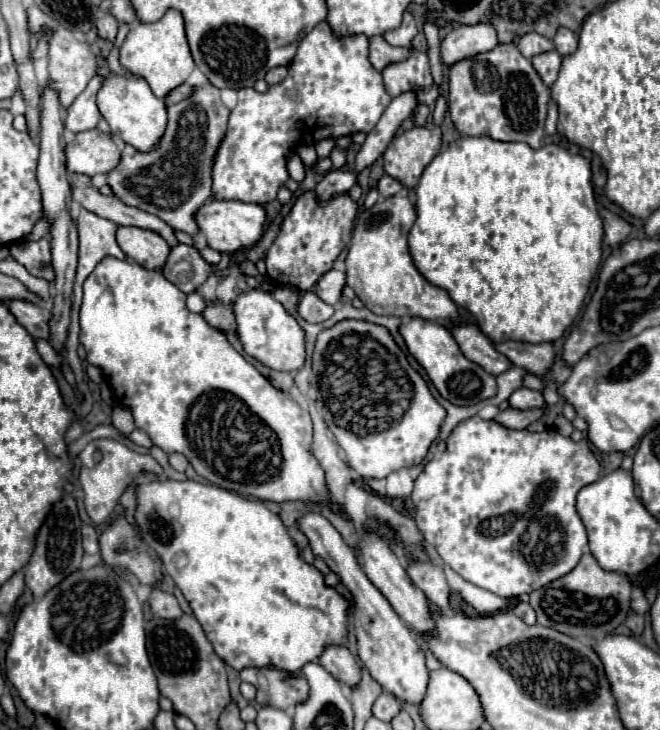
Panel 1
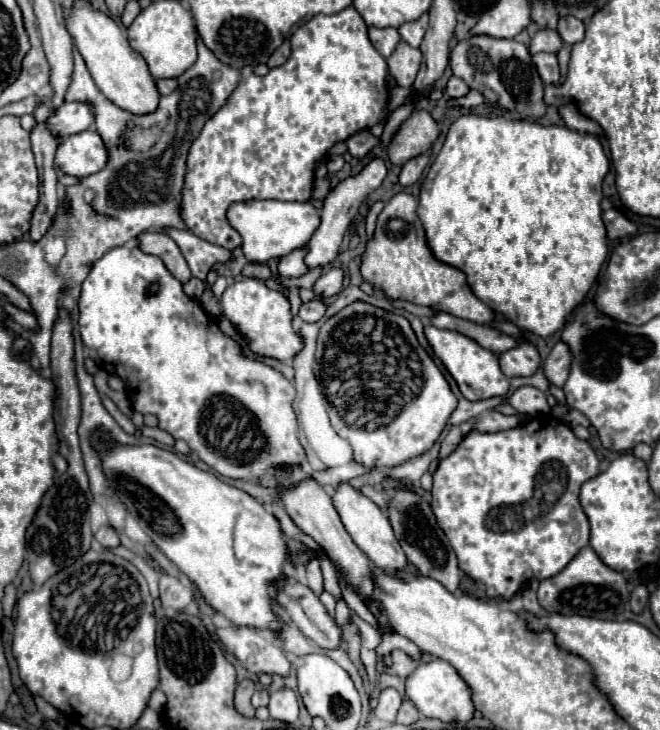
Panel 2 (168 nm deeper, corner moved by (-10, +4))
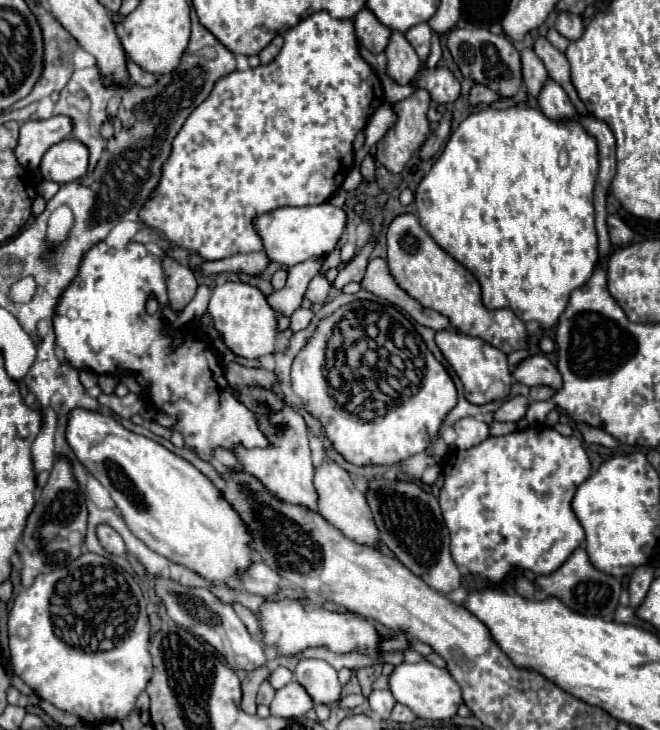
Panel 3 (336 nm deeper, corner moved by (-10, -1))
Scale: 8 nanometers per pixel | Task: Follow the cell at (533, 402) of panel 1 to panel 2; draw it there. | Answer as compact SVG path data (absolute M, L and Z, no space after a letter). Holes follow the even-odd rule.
M519 387L509 397L509 405L519 413L529 413L529 415L547 415L549 413L545 393L535 387Z

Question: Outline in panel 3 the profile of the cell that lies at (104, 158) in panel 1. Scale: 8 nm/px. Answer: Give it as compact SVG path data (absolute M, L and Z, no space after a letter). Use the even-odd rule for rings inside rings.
M65 138L43 154L39 168L45 180L65 184L81 178L87 172L87 162L89 162L87 148L73 138Z

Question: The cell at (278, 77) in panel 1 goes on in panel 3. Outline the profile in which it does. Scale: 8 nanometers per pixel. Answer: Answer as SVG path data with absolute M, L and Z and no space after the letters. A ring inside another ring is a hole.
M277 34L277 36L259 52L259 60L261 60L263 64L269 64L269 62L279 54L281 46L283 46L283 38Z

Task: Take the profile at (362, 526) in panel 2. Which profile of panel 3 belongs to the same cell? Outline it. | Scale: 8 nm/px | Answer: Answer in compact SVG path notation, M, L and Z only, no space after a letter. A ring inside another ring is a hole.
M323 462L319 468L315 468L315 476L313 476L313 486L317 492L317 506L319 506L319 514L333 524L335 528L339 528L345 536L353 538L359 544L365 546L377 546L379 542L379 532L373 524L373 514L371 508L365 500L365 496L353 486L349 472L345 472L339 464L335 462Z

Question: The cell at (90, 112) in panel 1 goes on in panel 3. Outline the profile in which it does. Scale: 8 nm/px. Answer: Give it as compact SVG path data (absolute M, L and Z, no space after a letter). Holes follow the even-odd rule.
M65 116L47 120L29 120L19 130L15 156L23 168L37 170L41 156L63 138L71 136L71 122Z

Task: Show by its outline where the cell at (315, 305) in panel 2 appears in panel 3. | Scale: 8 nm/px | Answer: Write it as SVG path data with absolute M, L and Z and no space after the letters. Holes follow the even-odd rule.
M299 308L299 310L295 310L295 312L291 314L291 324L289 324L289 328L291 328L293 332L303 330L303 328L307 328L307 324L311 322L311 318L313 318L313 312L311 312L311 310Z

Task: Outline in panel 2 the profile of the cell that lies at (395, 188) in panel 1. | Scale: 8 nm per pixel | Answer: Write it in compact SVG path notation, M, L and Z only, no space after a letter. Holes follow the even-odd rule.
M427 153L421 155L421 157L415 157L415 159L411 159L411 161L407 161L407 163L403 165L401 173L399 173L399 183L401 183L403 187L409 187L409 185L413 185L415 181L419 181L419 177L421 177L427 161L429 161L429 155L427 155Z

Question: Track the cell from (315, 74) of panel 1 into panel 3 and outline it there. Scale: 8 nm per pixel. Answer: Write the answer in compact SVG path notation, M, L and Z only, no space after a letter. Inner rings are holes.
M315 12L285 32L285 44L279 50L279 54L275 56L275 60L271 60L269 64L259 64L257 68L233 70L231 74L227 74L227 76L219 78L219 82L215 82L211 94L187 116L187 122L181 126L179 134L173 138L171 154L167 156L167 162L163 164L163 178L159 180L159 186L153 190L151 198L147 198L147 202L139 210L139 220L147 228L157 232L161 238L165 238L171 246L179 246L189 252L195 252L195 254L199 254L199 258L203 258L207 262L229 258L229 256L241 254L241 252L259 252L259 250L263 250L263 240L259 238L253 220L259 214L265 214L265 212L271 212L271 210L277 210L283 206L325 204L341 188L347 172L355 164L353 140L355 140L357 132L361 132L365 128L367 120L373 116L373 112L383 102L385 102L385 94L383 94L379 76L359 56L353 22L331 18L327 12Z

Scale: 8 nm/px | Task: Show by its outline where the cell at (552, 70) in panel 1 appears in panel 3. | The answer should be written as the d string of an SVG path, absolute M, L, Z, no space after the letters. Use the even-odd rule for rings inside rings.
M523 48L521 50L521 68L523 68L523 82L529 90L531 96L537 96L539 90L543 88L545 80L549 78L541 58L533 52L533 48Z

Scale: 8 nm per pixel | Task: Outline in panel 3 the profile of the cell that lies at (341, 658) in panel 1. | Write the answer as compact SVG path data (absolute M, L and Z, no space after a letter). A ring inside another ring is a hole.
M251 562L251 566L247 566L247 570L241 574L241 586L247 592L263 598L273 596L279 590L279 580L281 576L263 562Z

